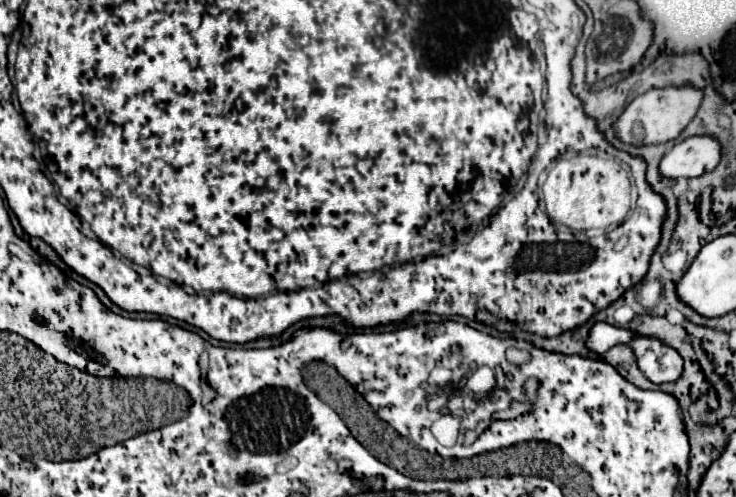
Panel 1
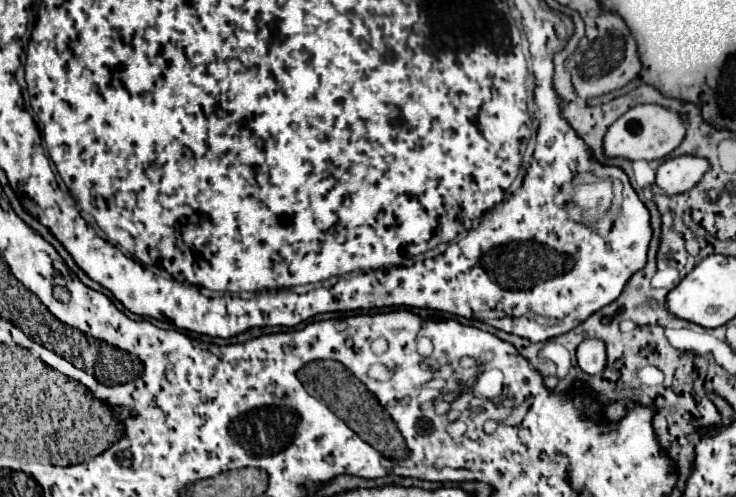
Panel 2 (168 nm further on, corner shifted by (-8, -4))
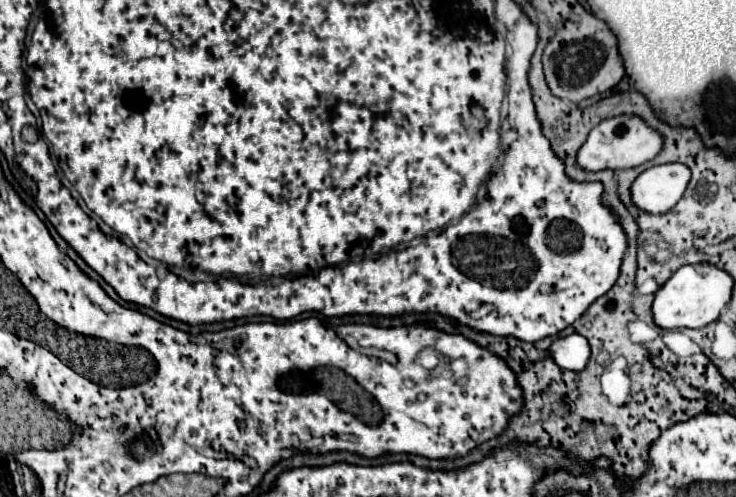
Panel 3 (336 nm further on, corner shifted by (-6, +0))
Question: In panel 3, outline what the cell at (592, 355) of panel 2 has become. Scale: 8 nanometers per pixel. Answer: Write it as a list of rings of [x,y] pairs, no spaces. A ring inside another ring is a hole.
[[[571,334],[567,338],[557,338],[551,346],[549,346],[549,356],[553,358],[553,362],[561,368],[567,370],[575,370],[581,372],[589,360],[589,344],[587,338],[583,338],[581,334]]]

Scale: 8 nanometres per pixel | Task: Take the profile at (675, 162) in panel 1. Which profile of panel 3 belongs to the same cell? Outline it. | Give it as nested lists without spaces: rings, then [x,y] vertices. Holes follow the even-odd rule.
[[[663,164],[641,172],[631,184],[631,202],[649,214],[669,212],[683,196],[691,178],[685,164]]]

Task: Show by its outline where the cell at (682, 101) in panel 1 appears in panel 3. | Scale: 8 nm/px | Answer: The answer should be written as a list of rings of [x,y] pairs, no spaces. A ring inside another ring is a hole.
[[[615,116],[611,120],[603,120],[599,126],[595,126],[585,144],[577,152],[577,166],[589,172],[599,170],[627,170],[637,168],[649,160],[653,160],[663,146],[663,138],[653,128],[647,128],[643,120],[637,116]]]

